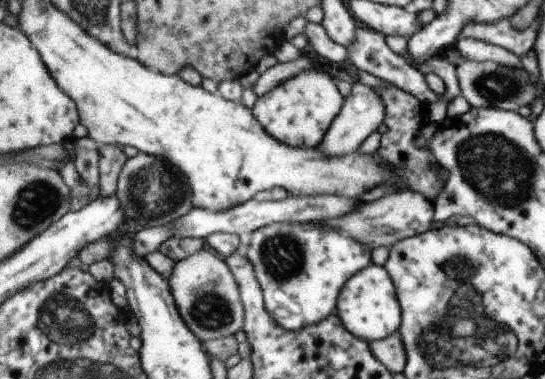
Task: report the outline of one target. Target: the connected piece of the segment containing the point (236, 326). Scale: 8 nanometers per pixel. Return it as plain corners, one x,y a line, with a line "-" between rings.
202,250
177,262
177,268
169,279
178,311
186,325
205,344
233,336
245,327
245,304
241,288
230,266
213,252

